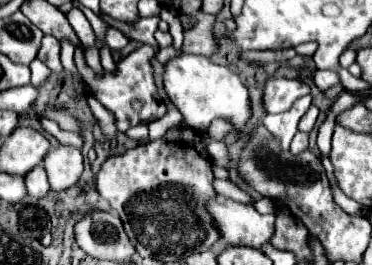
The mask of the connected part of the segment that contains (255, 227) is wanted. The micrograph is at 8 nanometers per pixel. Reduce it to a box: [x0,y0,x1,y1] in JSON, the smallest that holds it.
[206,195,274,249]

